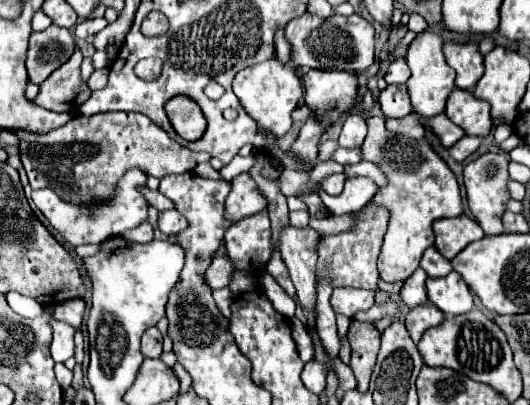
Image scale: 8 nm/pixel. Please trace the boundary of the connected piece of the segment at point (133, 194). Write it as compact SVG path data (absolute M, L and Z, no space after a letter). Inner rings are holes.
M135 168L135 170L129 170L121 178L113 200L105 202L99 208L97 206L95 208L81 208L81 206L67 204L55 192L51 192L47 188L33 190L33 202L45 214L45 218L53 224L53 228L57 228L61 232L61 236L69 244L73 244L73 246L79 246L79 244L99 244L99 242L105 242L105 238L109 238L109 236L117 236L123 230L139 226L147 218L149 204L147 204L145 196L141 194L141 188L145 184L147 184L147 176L141 170Z

